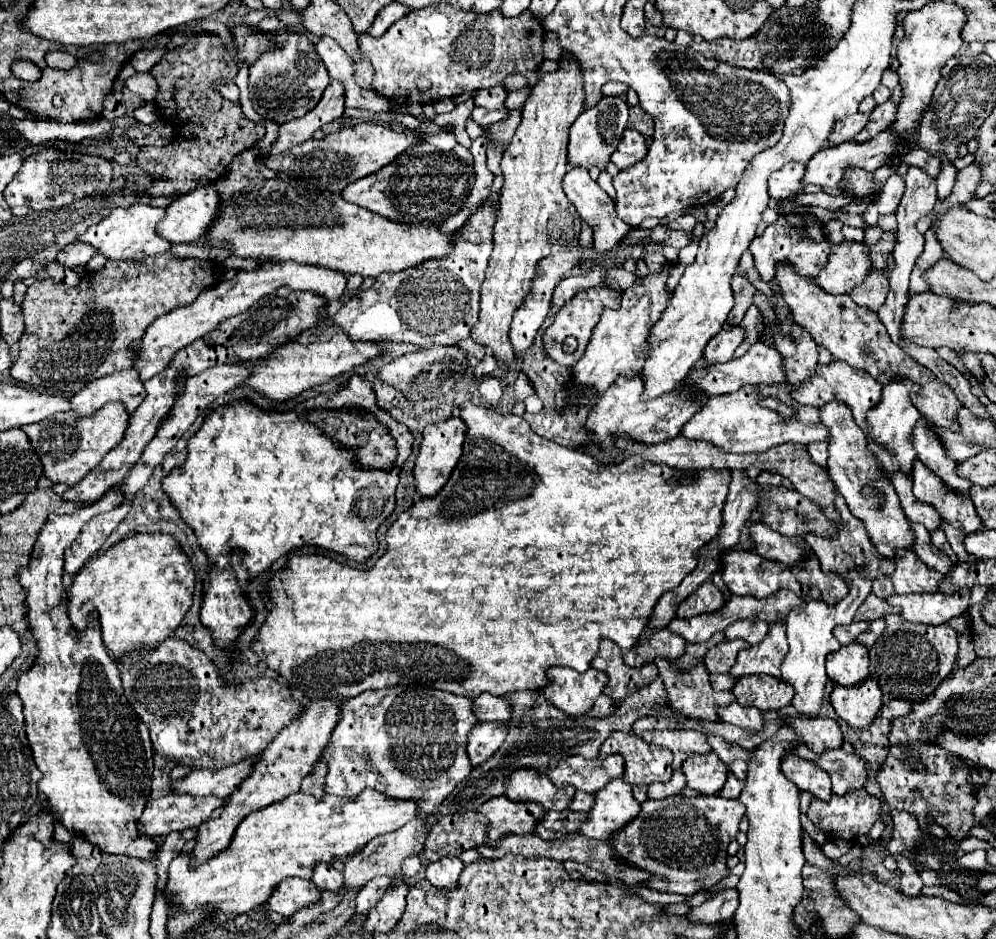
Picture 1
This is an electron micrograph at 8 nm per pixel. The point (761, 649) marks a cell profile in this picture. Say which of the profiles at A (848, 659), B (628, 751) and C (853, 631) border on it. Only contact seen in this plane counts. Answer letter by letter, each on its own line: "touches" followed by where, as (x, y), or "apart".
A: apart
B: apart
C: apart

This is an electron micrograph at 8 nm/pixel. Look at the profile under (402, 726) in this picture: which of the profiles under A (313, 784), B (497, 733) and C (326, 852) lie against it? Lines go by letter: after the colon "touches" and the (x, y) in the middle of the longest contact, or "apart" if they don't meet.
A: touches (324, 776)
B: touches (466, 746)
C: touches (378, 793)

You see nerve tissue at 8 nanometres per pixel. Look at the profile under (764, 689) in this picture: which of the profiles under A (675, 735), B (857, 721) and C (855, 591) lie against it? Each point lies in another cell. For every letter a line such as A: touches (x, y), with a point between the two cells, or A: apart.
A: apart
B: apart
C: touches (790, 685)

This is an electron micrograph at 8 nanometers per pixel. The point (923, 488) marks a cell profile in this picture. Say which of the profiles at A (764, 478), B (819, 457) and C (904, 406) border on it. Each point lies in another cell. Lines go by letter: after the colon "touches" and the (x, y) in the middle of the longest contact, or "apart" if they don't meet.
A: apart
B: apart
C: touches (911, 467)

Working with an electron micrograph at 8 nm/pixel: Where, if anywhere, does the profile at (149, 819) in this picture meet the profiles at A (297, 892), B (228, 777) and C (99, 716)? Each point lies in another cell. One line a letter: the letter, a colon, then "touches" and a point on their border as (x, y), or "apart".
A: apart
B: touches (198, 795)
C: touches (137, 825)

